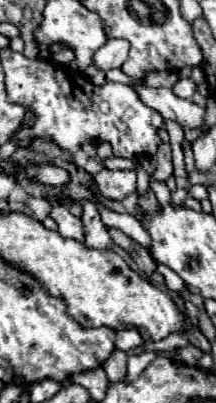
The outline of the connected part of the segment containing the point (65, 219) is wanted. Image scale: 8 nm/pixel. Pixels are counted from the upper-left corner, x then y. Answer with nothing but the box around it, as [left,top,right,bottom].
[51,204,85,240]

